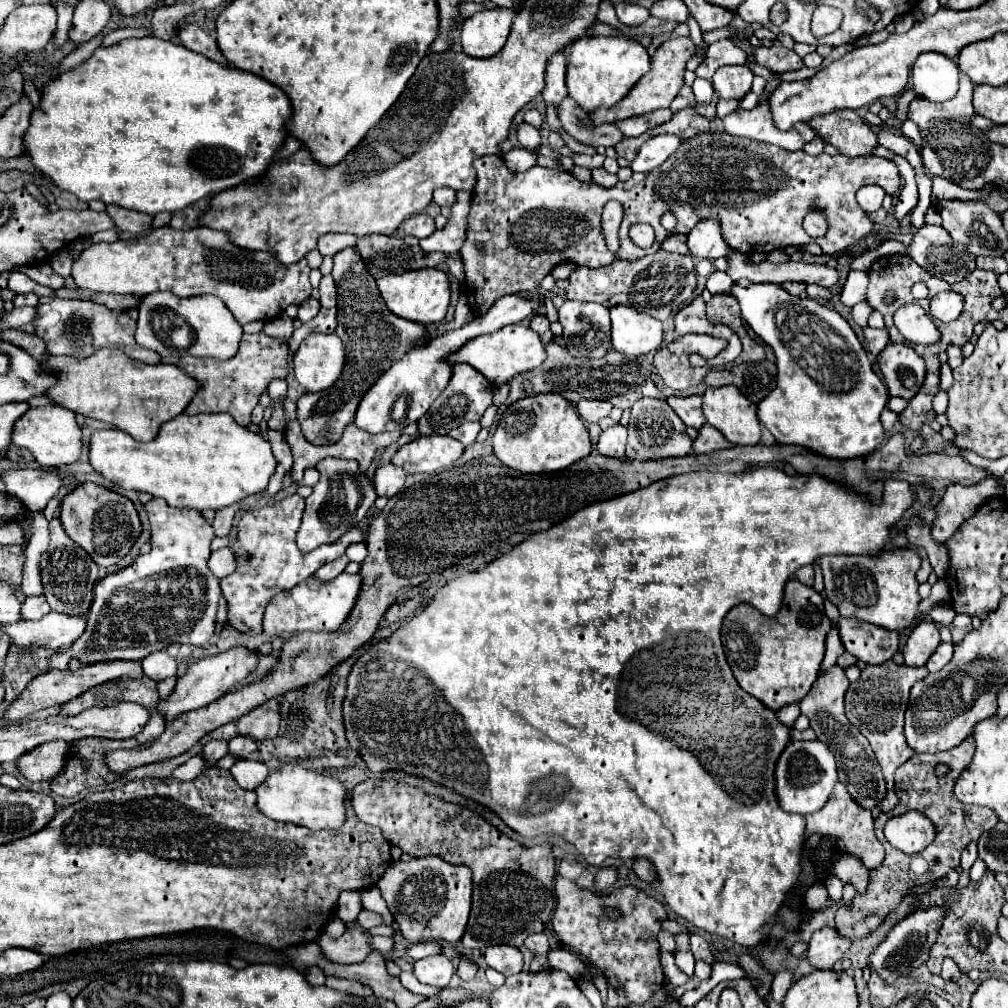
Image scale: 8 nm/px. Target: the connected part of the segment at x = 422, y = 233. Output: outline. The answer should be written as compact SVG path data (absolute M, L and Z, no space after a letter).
M415 214L407 222L403 222L405 234L413 234L417 238L427 238L435 230L435 220L427 214Z

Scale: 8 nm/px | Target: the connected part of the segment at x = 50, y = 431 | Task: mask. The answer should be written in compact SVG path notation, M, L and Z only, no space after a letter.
M45 406L45 408L31 408L17 420L13 430L13 444L31 450L31 454L41 466L59 468L79 460L83 448L83 436L75 412L63 406Z

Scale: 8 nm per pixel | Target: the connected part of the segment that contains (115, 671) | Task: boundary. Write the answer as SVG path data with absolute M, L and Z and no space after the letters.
M119 660L119 662L97 662L95 666L81 666L79 670L71 672L71 670L49 670L45 674L39 674L35 676L27 688L13 700L13 704L5 710L3 714L3 720L5 722L17 722L17 720L23 720L23 718L29 718L33 712L37 710L45 710L45 708L51 708L51 706L61 706L73 698L77 698L79 694L83 694L85 690L97 686L97 684L103 684L107 680L113 680L113 678L121 678L121 676L131 676L131 678L137 678L141 676L143 670L141 670L141 664L139 662L125 662L125 660Z

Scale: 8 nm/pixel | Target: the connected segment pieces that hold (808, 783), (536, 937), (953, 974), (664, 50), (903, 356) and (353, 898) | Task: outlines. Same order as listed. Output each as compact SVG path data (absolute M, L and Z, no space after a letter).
M817 738L807 740L807 742L793 740L785 748L785 752L781 754L775 774L777 774L777 800L779 800L779 806L785 812L805 816L805 814L821 810L825 806L825 802L829 800L831 792L833 792L833 786L837 782L835 754L831 754L829 746L823 746L823 742L817 742Z
M541 932L541 934L531 934L531 938L527 938L525 946L533 952L533 954L547 954L549 950L549 940L547 936Z
M945 958L943 960L943 968L941 968L941 974L939 974L943 980L949 980L949 982L957 982L961 978L961 972L957 968L957 964L951 960L951 958Z
M679 36L679 38L667 40L651 56L651 72L645 74L635 84L635 90L631 90L631 94L627 94L627 98L623 98L623 102L619 102L619 106L611 106L611 108L603 106L603 110L595 110L595 114L589 114L589 122L593 122L593 126L601 126L601 124L607 124L607 122L619 122L619 120L625 120L625 118L631 118L631 116L647 114L647 112L657 110L657 108L669 108L669 104L673 102L673 98L677 96L677 92L683 84L685 64L691 56L693 56L691 38L681 38Z
M889 342L877 356L879 372L891 396L911 400L925 380L925 360L907 344Z
M343 892L339 896L339 902L337 902L337 916L349 924L349 922L355 922L357 914L363 910L363 902L361 902L361 894L359 892Z

